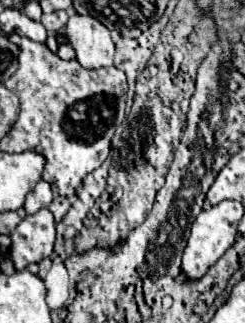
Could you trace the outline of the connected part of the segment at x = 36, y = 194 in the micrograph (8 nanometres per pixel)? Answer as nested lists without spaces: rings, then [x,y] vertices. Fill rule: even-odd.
[[[39,180],[37,186],[27,194],[23,208],[25,208],[27,214],[35,214],[37,210],[47,208],[47,204],[51,204],[51,200],[53,200],[51,186],[45,180]]]

